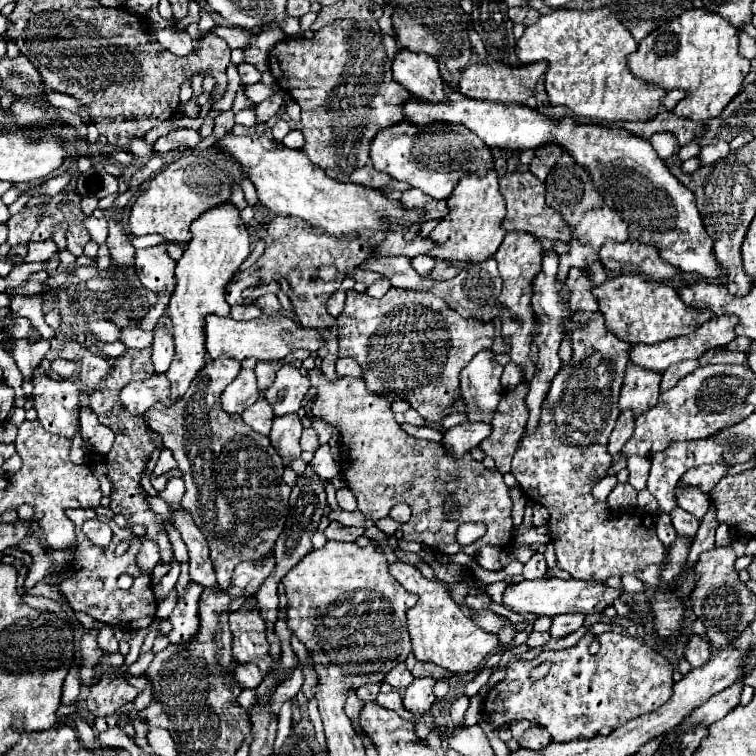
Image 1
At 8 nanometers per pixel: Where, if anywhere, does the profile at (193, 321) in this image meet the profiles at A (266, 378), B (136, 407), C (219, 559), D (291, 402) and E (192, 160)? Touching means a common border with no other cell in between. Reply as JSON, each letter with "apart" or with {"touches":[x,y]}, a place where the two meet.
{"A":"apart","B":{"touches":[168,387]},"C":{"touches":[189,385]},"D":"apart","E":{"touches":[201,213]}}

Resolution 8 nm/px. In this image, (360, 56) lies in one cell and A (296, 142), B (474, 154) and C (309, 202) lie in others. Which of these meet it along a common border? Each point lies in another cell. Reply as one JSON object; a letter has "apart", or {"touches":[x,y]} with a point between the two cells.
{"A":{"touches":[303,140]},"B":{"touches":[369,154]},"C":{"touches":[332,177]}}

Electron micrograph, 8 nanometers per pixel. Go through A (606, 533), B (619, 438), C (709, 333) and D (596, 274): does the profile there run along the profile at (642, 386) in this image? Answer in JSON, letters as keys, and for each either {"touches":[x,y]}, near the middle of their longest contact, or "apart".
{"A":{"touches":[621,388]},"B":{"touches":[629,412]},"C":{"touches":[645,369]},"D":"apart"}

